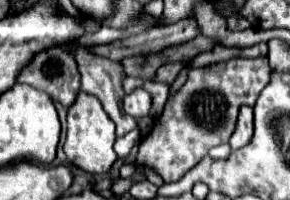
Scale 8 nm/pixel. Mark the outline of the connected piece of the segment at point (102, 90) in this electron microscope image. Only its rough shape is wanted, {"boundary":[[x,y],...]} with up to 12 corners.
{"boundary":[[94,55],[74,57],[82,91],[100,99],[116,125],[116,137],[136,129],[122,109],[122,63]]}

